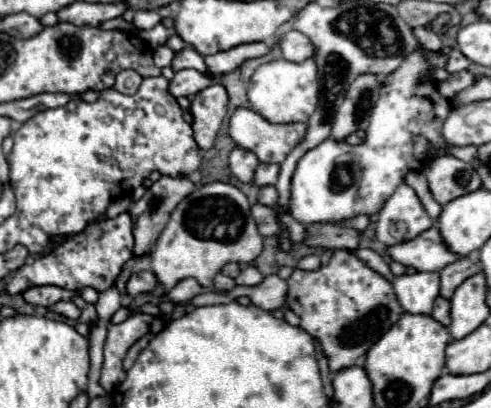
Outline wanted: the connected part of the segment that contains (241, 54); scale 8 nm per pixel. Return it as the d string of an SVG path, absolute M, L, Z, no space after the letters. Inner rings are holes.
M251 42L251 44L239 44L225 52L217 52L213 56L205 56L205 60L207 60L207 66L211 72L227 74L227 72L237 70L245 60L265 56L269 50L271 50L271 46L267 42Z

